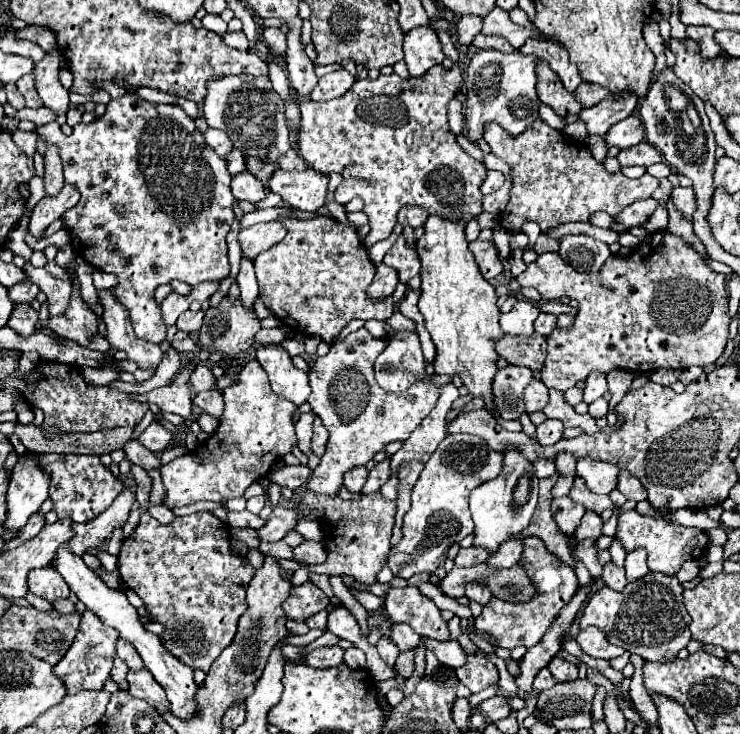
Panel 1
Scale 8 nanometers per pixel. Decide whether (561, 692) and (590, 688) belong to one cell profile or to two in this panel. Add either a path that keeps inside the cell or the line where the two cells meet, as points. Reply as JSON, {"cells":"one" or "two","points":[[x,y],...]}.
{"cells":"one","points":[[576,688]]}

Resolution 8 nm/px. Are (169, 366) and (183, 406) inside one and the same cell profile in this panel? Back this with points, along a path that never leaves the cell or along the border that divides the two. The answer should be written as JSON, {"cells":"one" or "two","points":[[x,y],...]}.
{"cells":"two","points":[[137,394],[149,393],[154,389],[166,386],[173,381],[174,377],[180,373],[183,367]]}

